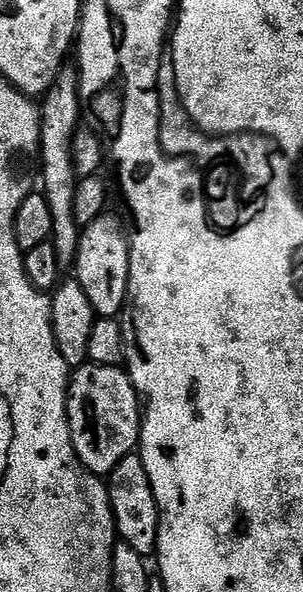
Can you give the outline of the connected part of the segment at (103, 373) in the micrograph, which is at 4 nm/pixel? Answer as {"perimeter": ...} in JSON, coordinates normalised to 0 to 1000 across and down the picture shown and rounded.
{"perimeter":[[[307,613],[254,618],[254,622],[241,625],[231,640],[231,662],[218,666],[218,693],[224,694],[231,740],[244,750],[244,767],[257,772],[261,787],[267,787],[287,801],[337,799],[337,802],[356,802],[383,789],[383,782],[396,782],[396,775],[409,775],[422,767],[446,764],[449,753],[462,745],[462,672],[449,659],[442,659],[442,649],[429,644],[429,632],[413,622],[386,617],[314,617]]]}

